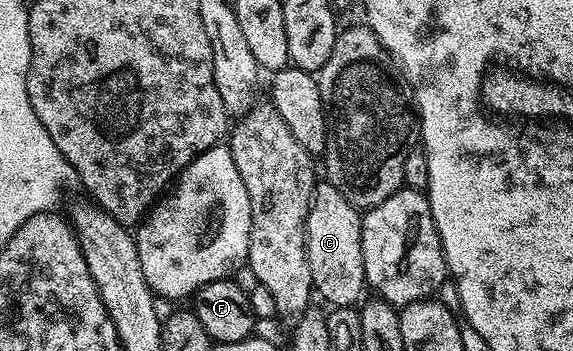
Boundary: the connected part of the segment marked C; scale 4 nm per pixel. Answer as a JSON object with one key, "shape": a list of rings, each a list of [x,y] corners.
{"shape":[[[327,180],[318,181],[314,185],[313,197],[309,200],[309,214],[305,217],[305,255],[311,268],[316,297],[330,302],[330,307],[356,307],[362,301],[361,293],[366,293],[361,243],[362,217],[362,211],[351,205],[343,192],[339,192],[339,188]]]}

